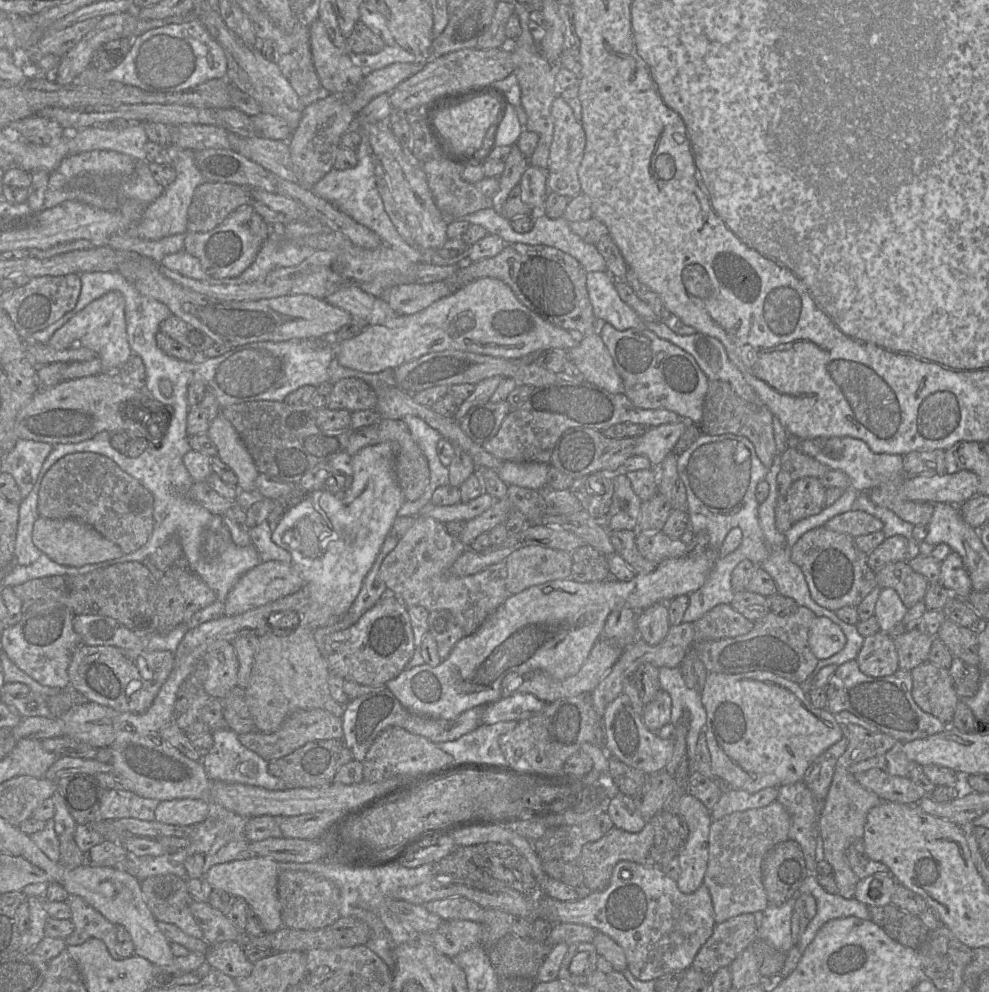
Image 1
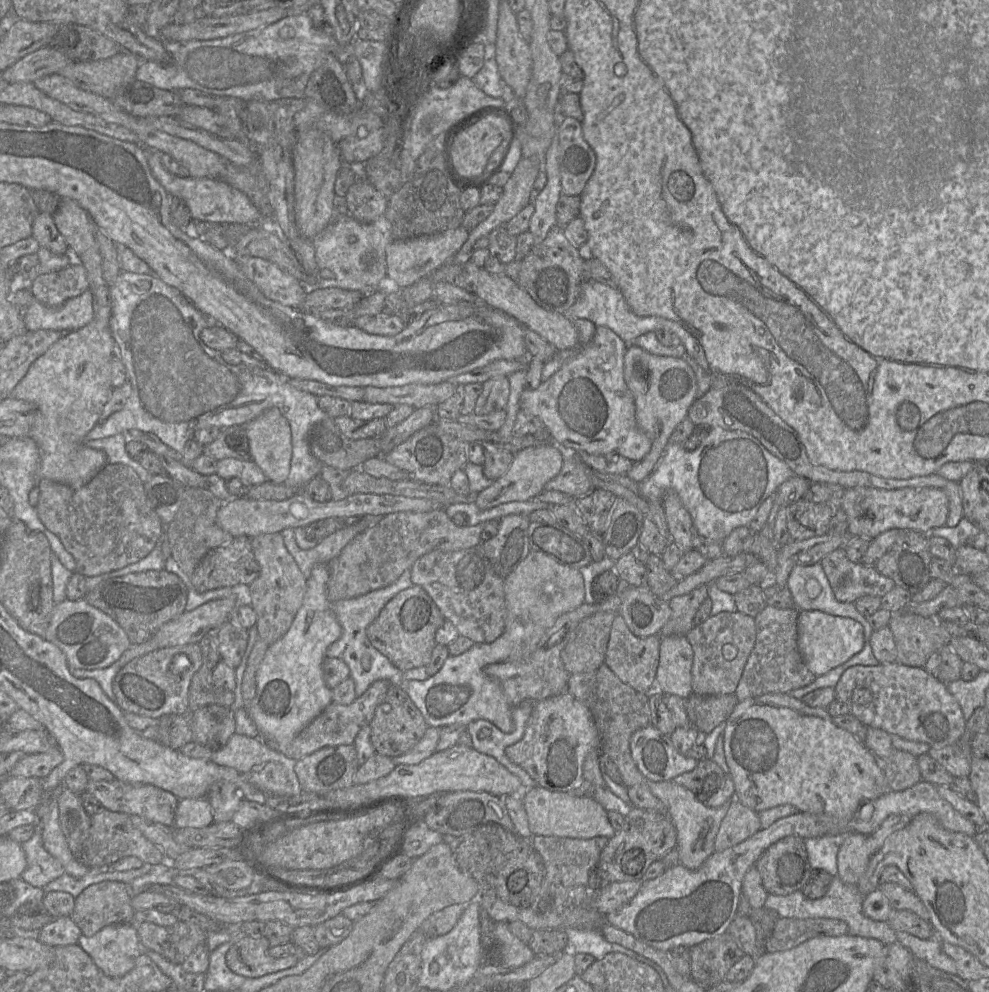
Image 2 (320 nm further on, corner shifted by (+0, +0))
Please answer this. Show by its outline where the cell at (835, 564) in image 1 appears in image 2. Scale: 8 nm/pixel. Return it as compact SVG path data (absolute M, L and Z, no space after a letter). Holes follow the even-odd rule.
M843 547L829 553L819 563L840 602L854 603L863 596L882 597L896 586L891 578L880 574L874 566L850 561Z

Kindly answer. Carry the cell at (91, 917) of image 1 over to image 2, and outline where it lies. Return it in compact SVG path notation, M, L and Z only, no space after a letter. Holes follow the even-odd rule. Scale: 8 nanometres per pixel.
M103 881L84 889L76 898L70 915L82 935L91 937L103 927L115 923L132 923L135 910L131 906L129 885Z

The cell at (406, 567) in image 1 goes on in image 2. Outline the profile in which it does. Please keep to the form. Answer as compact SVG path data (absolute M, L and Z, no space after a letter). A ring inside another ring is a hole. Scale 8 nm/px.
M480 546L450 552L433 550L417 559L409 570L412 583L428 593L445 620L449 620L461 636L475 644L483 644L491 643L504 634L504 579L494 572Z

